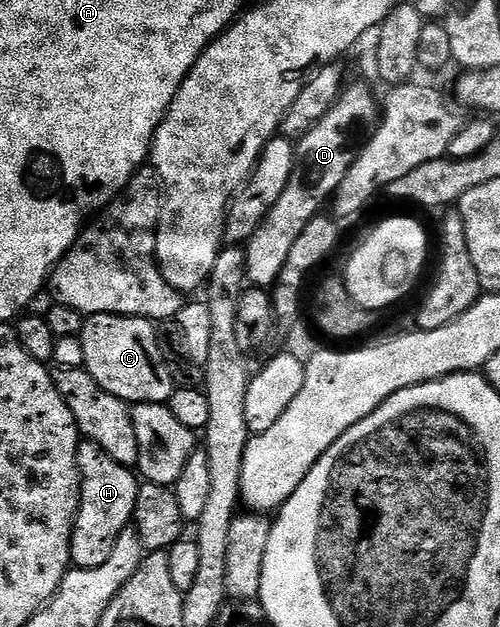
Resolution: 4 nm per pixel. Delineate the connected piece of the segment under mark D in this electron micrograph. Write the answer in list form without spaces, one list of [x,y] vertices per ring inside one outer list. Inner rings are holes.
[[[352,85],[343,88],[342,96],[328,111],[328,115],[324,115],[324,119],[320,119],[320,123],[316,123],[316,127],[312,127],[312,131],[308,131],[308,135],[297,138],[294,166],[292,167],[292,175],[288,179],[288,187],[284,187],[280,199],[276,199],[276,203],[270,208],[268,215],[260,223],[260,227],[256,227],[256,231],[244,245],[246,280],[251,286],[269,290],[278,282],[280,273],[284,271],[284,263],[288,263],[288,255],[292,252],[292,246],[296,244],[296,238],[302,234],[304,227],[308,227],[308,223],[313,217],[319,216],[323,212],[322,204],[325,201],[327,204],[333,198],[335,191],[344,179],[344,175],[348,175],[348,167],[354,162],[356,156],[355,146],[350,146],[350,132],[353,131],[354,124],[361,117],[368,116],[374,109],[374,97],[370,94],[369,87]]]

